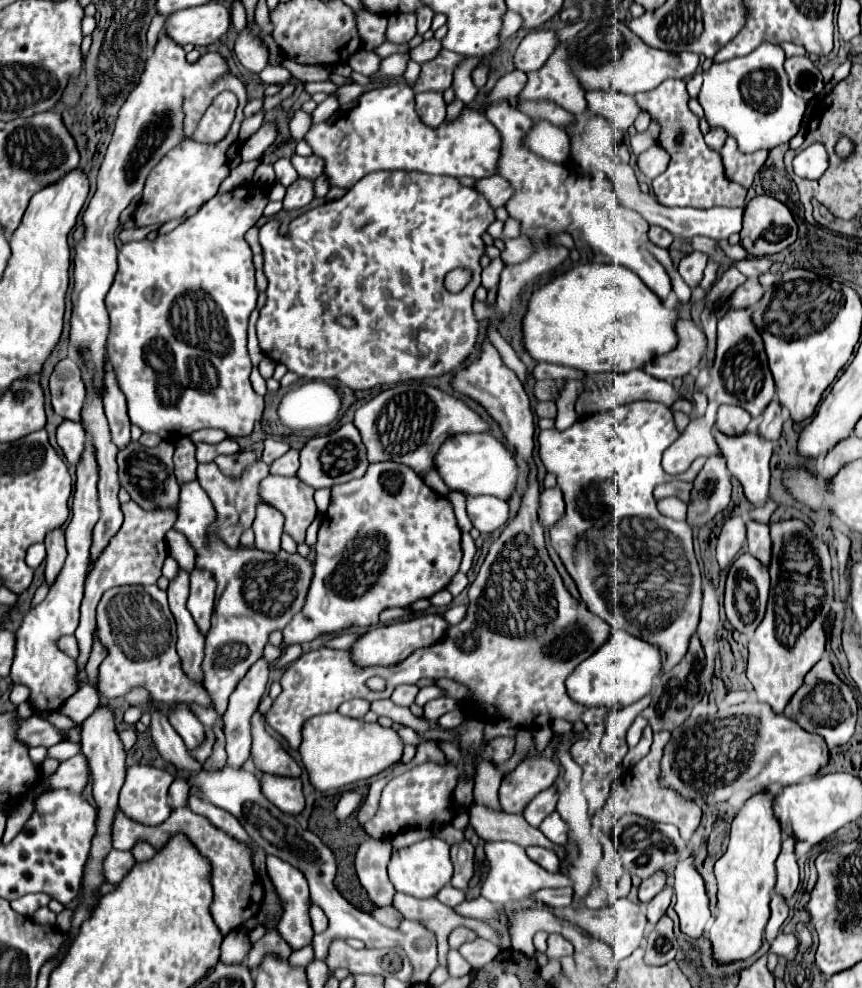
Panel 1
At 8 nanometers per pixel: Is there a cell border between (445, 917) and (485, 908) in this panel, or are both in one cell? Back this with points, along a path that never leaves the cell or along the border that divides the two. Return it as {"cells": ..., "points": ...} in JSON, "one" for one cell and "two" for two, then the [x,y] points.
{"cells":"two","points":[[455,909],[459,914],[462,914],[463,916],[474,918],[478,921],[483,921]]}

